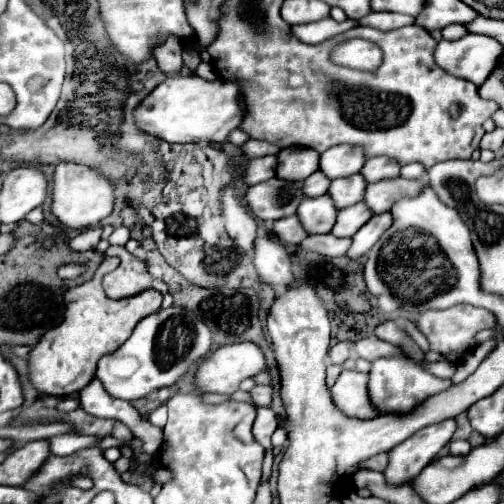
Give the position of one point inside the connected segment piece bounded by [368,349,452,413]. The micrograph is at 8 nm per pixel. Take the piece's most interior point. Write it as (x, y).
(397, 384)

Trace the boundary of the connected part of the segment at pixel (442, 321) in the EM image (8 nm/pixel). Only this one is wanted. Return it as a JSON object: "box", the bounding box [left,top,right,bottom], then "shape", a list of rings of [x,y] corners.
{"box":[416,305,496,355],"shape":[[[458,305],[458,307],[450,307],[444,311],[428,311],[428,313],[420,313],[416,319],[416,327],[426,335],[426,339],[430,341],[432,351],[438,351],[440,355],[454,355],[454,353],[468,353],[476,347],[476,333],[482,329],[488,329],[496,325],[496,317],[480,307],[472,307],[472,305]]]}

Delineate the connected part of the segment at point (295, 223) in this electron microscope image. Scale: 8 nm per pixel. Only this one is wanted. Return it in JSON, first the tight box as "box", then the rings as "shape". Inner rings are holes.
{"box":[270,215,308,245],"shape":[[[296,215],[274,221],[272,227],[270,227],[270,231],[272,231],[282,243],[294,243],[294,245],[298,245],[300,241],[304,241],[304,237],[308,237],[308,231],[302,229],[300,219],[298,219]]]}

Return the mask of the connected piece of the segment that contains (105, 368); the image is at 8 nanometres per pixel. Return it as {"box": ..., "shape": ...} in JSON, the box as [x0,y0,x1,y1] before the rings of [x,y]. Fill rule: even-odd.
{"box":[96,307,212,401],"shape":[[[186,307],[158,309],[144,317],[130,339],[112,355],[98,361],[96,379],[100,379],[106,391],[124,401],[136,401],[148,397],[152,391],[172,387],[178,383],[196,363],[208,357],[212,345],[212,331],[200,313]]]}

